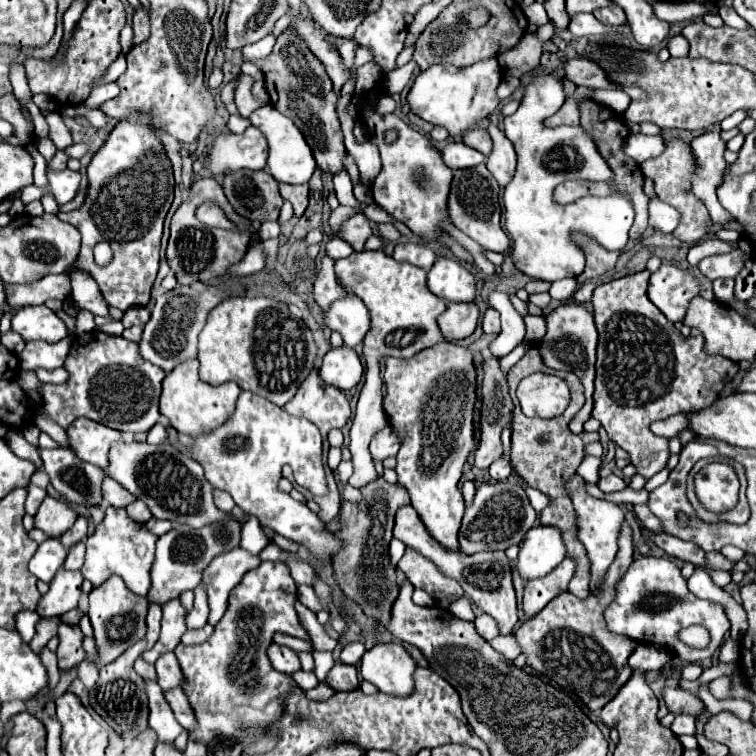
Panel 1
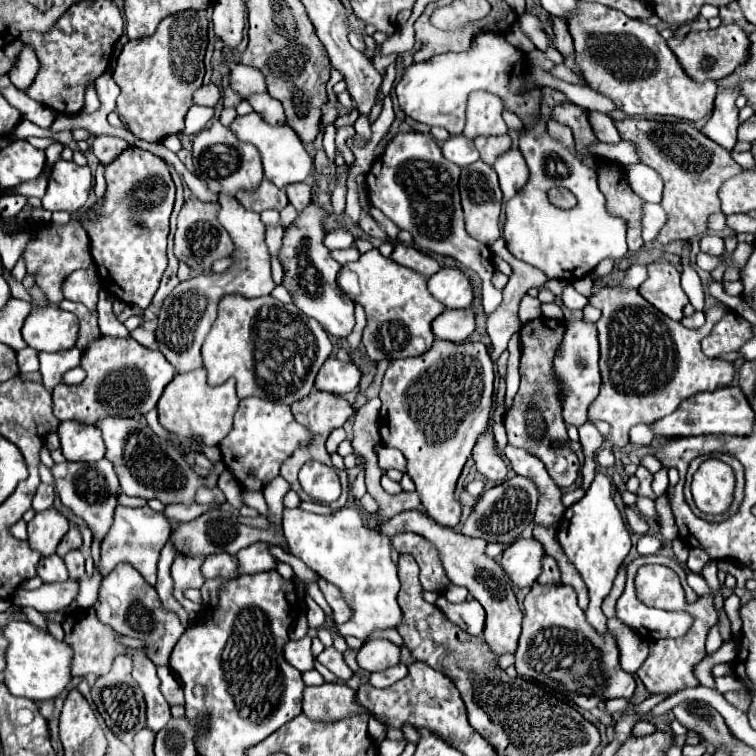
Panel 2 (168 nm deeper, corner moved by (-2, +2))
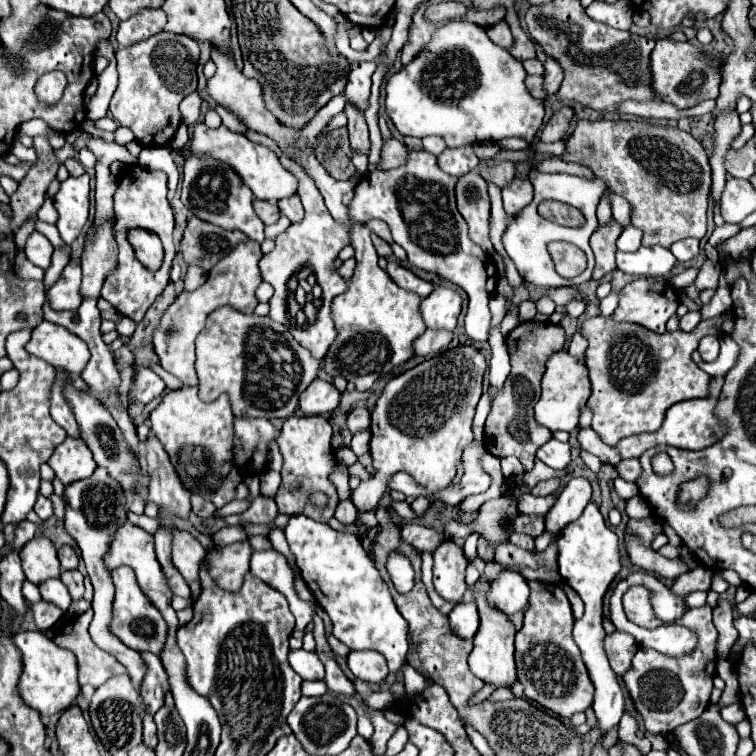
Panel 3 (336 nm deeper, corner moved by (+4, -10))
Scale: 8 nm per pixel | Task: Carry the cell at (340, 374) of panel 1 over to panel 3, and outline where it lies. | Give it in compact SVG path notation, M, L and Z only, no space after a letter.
M316 378L302 394L298 408L306 416L322 416L332 414L340 402L340 392L334 388L332 382Z

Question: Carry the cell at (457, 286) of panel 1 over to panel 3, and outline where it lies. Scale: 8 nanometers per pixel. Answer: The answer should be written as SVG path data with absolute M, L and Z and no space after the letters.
M436 288L430 296L426 296L420 304L422 320L428 328L444 328L454 330L458 314L462 310L462 298L456 290Z

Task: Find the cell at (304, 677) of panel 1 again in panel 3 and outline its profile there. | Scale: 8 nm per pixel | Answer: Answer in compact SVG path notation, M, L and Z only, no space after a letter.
M302 682L302 696L322 696L326 692L326 684L324 682Z

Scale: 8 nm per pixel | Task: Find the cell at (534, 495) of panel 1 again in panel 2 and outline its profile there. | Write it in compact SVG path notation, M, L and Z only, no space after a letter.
M576 486L576 490L572 490L572 492L566 492L564 496L562 496L562 504L566 506L566 508L570 508L572 504L576 504L582 496L586 494L586 488L582 488L582 486Z

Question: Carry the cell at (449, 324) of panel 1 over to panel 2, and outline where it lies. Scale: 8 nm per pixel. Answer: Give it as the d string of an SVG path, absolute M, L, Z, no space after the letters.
M470 308L466 310L444 310L434 322L432 332L440 340L464 342L476 328L476 318Z

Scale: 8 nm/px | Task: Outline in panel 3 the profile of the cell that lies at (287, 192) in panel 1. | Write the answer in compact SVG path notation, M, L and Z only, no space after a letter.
M294 194L290 198L282 198L278 202L278 208L282 210L282 214L290 220L290 222L300 222L304 218L304 208L302 208L302 202L300 198Z

